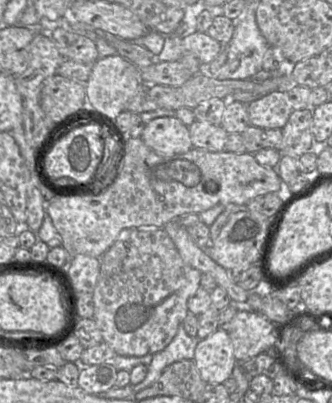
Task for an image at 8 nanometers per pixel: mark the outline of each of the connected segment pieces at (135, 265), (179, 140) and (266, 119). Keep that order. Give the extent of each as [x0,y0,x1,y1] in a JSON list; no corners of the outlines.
[[92,228,202,357],[142,117,193,156],[247,90,292,129]]

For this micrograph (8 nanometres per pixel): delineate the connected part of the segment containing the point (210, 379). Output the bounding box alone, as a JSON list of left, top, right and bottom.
[193,330,237,384]

